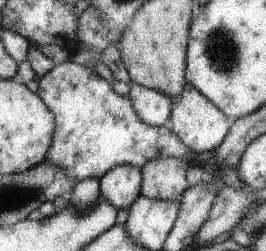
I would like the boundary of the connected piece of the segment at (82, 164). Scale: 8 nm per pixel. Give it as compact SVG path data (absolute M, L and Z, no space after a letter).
M75 62L56 64L45 76L40 77L37 92L57 119L57 130L49 149L48 160L66 166L69 174L77 183L90 178L101 179L104 174L108 174L110 170L118 166L128 165L142 168L158 156L174 156L192 161L197 159L195 151L168 125L153 126L143 120L141 115L138 115L129 95L119 94L114 86L90 68Z

